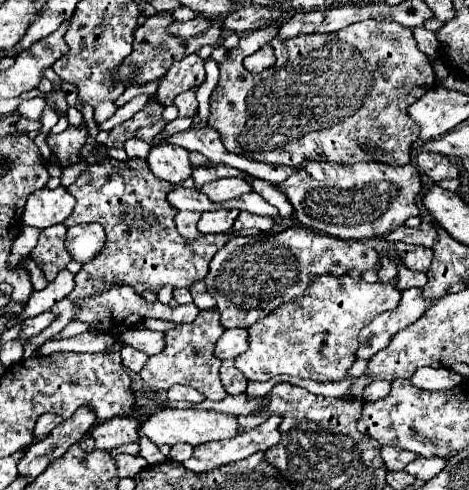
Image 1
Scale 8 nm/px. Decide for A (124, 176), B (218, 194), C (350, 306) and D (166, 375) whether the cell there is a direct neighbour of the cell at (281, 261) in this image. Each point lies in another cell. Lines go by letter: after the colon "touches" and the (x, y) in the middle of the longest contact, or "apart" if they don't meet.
A: touches (213, 257)
B: apart
C: touches (297, 297)
D: touches (219, 319)

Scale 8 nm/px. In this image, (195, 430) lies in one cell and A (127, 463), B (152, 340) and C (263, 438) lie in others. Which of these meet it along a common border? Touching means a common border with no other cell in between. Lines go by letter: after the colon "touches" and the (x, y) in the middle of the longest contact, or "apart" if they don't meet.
A: apart
B: apart
C: touches (216, 440)

